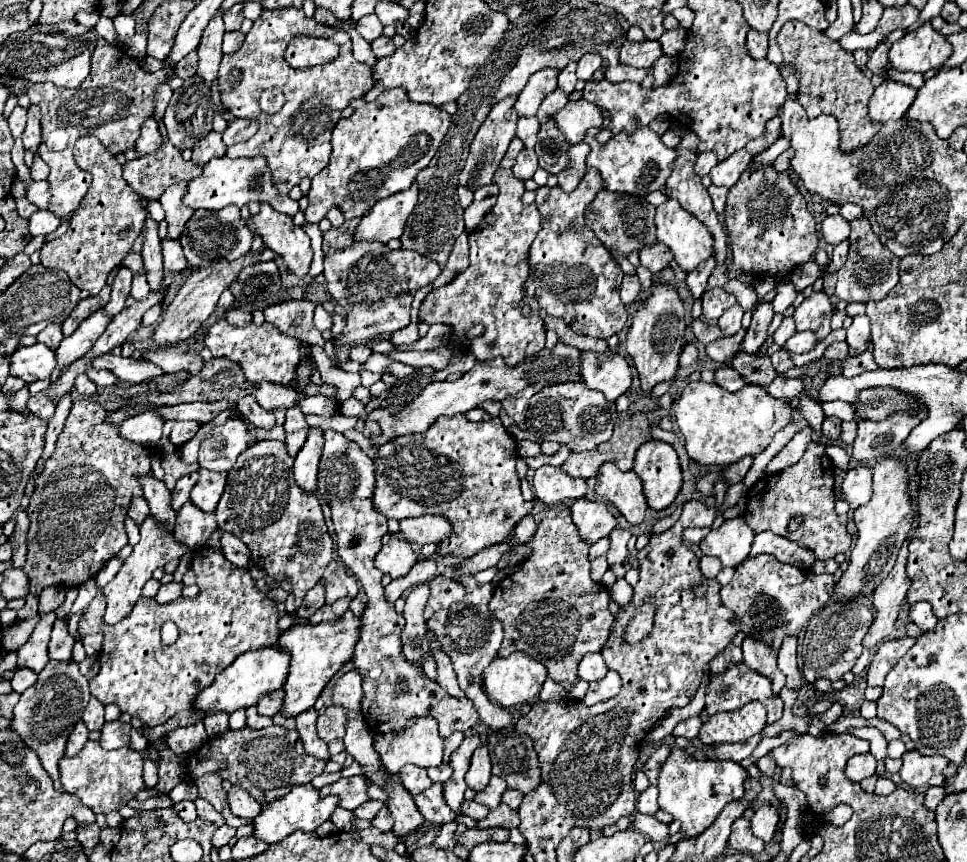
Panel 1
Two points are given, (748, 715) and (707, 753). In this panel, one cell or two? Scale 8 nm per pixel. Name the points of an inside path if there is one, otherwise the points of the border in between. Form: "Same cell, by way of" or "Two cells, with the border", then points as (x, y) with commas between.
Two cells, with the border (709, 746), (720, 743), (744, 742), (745, 740), (751, 738), (751, 736), (760, 734)

